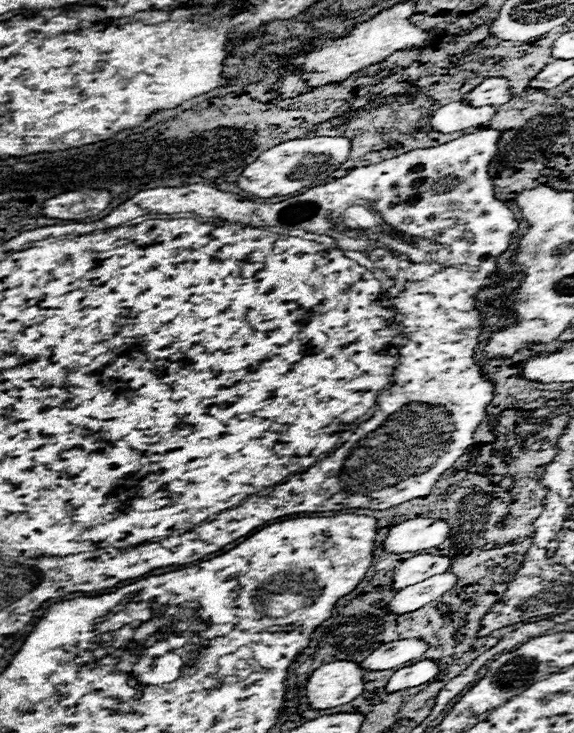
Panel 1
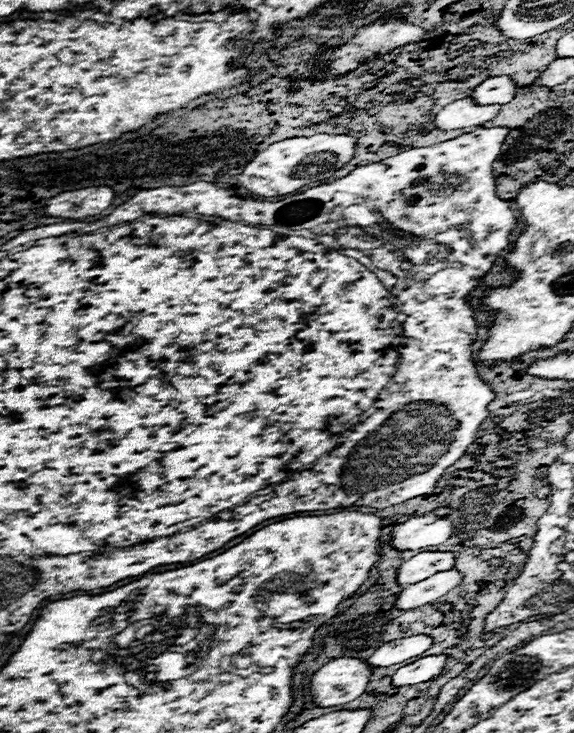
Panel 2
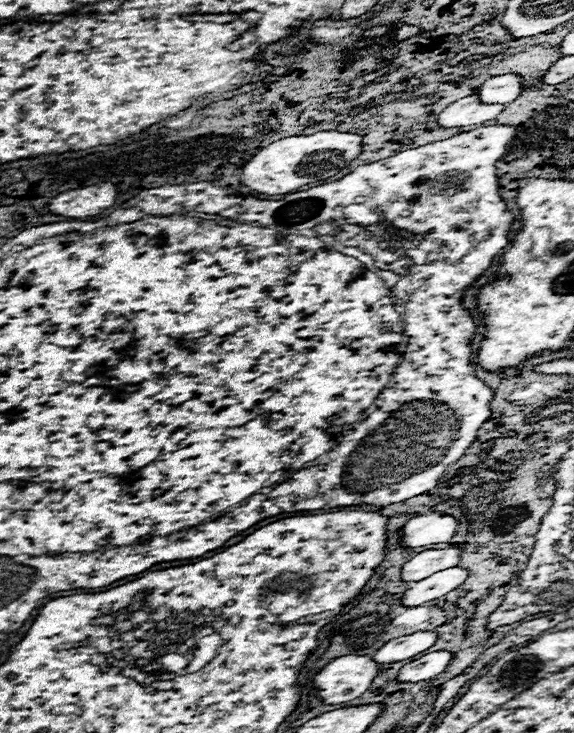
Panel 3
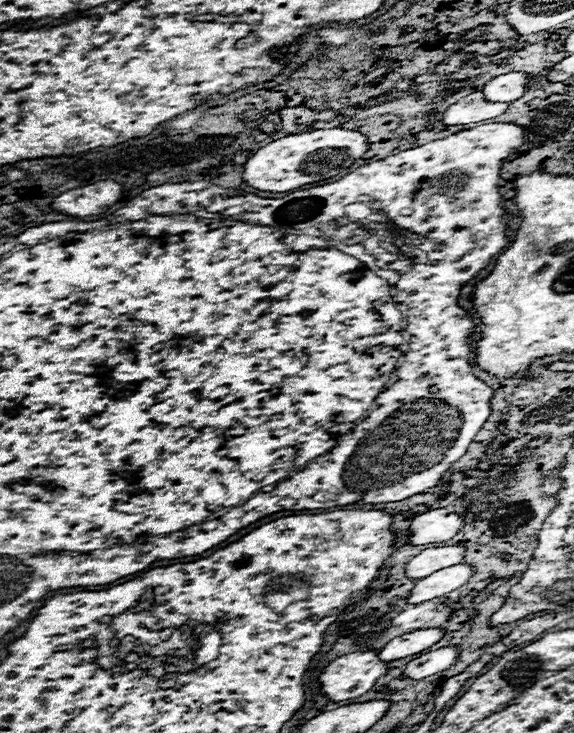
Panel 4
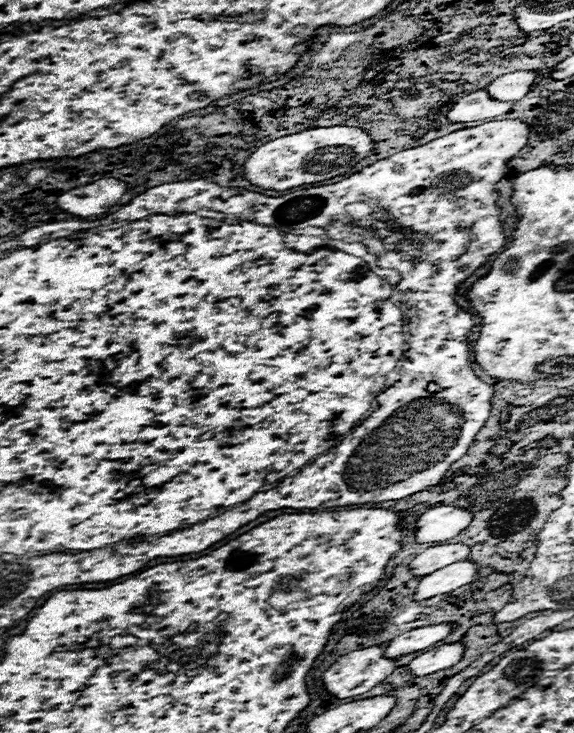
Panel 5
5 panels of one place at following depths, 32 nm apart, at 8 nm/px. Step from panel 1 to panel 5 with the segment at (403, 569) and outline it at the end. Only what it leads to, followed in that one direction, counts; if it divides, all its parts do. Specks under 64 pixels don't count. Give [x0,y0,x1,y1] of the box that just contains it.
[410,544,470,576]

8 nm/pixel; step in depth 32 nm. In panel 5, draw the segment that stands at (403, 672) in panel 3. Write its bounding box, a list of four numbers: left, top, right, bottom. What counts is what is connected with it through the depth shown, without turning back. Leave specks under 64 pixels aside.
[408,644,464,676]

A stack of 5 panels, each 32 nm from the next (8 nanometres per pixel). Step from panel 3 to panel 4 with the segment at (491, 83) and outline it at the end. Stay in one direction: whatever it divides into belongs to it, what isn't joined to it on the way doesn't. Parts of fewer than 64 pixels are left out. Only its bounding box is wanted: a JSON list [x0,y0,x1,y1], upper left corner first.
[482,72,528,102]

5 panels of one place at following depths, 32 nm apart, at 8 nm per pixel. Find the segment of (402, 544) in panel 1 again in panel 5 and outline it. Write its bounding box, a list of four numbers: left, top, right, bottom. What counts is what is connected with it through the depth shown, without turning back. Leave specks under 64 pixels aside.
[414,506,472,544]

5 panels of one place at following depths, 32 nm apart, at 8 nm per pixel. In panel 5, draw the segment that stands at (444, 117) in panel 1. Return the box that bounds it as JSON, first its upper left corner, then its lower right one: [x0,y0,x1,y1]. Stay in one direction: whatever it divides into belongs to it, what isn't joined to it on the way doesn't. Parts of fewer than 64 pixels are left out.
[448,90,514,122]

